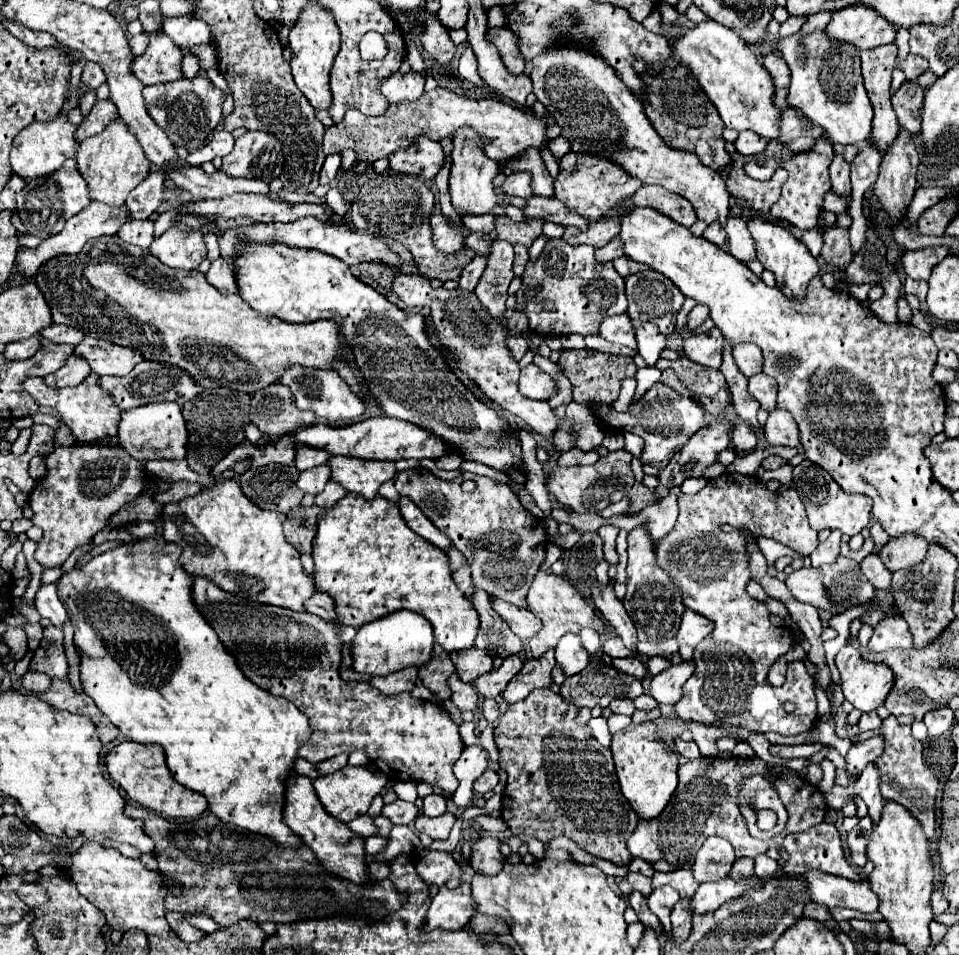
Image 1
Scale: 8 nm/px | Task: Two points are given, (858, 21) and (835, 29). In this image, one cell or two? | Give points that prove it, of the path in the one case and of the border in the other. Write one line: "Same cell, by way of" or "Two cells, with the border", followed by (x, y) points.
Same cell, by way of (848, 30)

